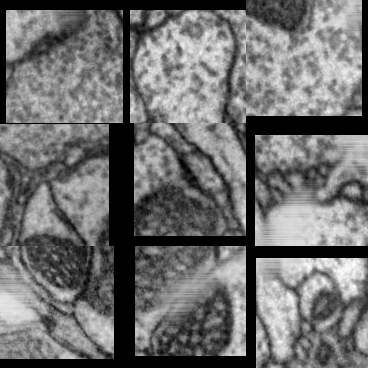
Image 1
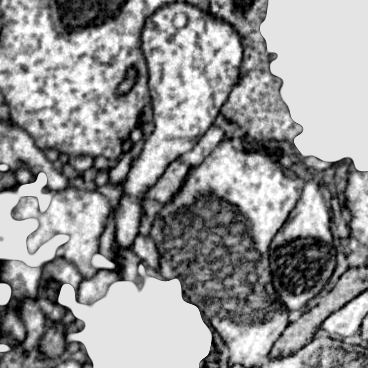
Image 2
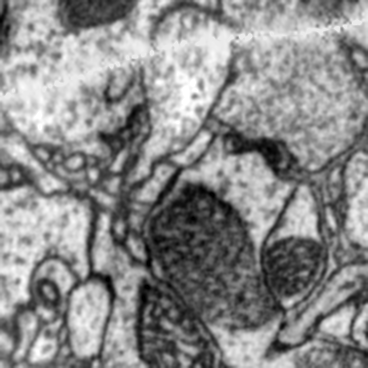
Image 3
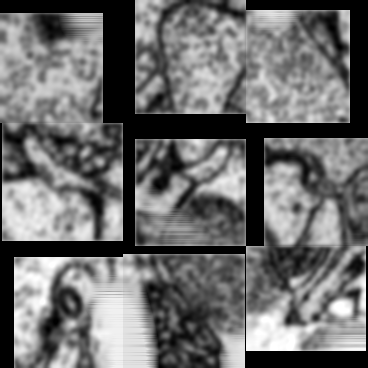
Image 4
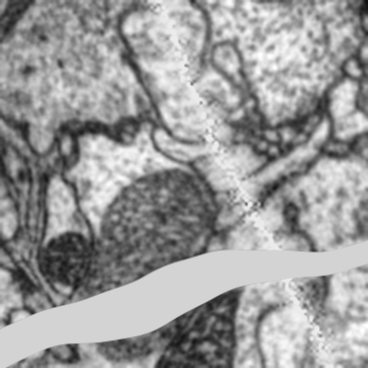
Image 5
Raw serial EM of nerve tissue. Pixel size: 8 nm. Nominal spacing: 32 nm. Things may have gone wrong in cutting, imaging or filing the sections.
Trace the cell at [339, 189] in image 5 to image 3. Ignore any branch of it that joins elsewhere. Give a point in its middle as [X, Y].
[13, 229]

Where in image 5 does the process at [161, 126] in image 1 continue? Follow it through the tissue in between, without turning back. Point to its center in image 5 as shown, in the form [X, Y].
[187, 153]

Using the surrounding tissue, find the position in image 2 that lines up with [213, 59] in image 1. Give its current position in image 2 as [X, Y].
[161, 49]

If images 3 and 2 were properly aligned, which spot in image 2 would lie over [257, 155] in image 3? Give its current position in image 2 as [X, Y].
[265, 153]

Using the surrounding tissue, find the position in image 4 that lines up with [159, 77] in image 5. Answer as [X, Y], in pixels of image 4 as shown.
[221, 75]

